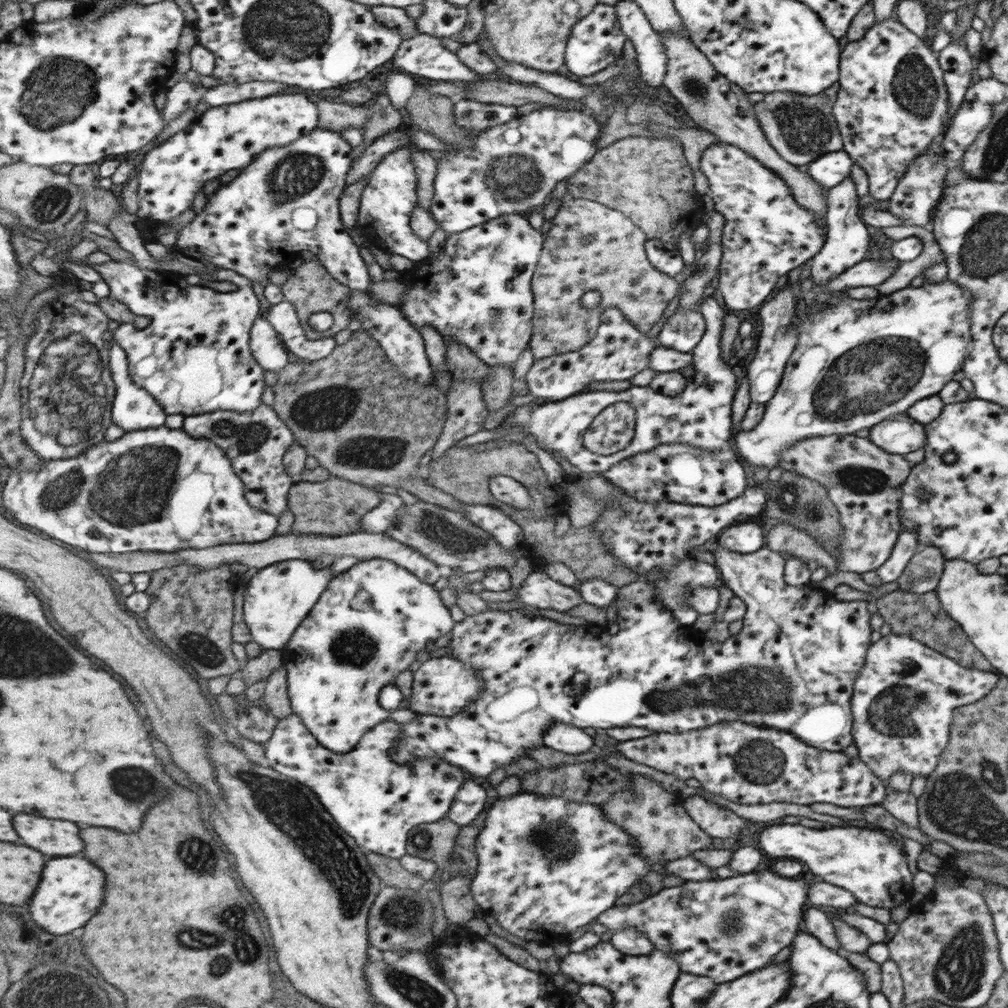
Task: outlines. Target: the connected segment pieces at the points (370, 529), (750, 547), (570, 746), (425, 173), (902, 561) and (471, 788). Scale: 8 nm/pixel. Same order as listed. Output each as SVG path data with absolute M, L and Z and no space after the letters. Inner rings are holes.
M387 490L381 493L380 498L382 498L382 501L376 508L362 517L358 531L370 534L385 534L386 530L392 526L395 511L402 506L402 497L394 496Z
M736 522L722 530L715 542L722 548L728 548L730 552L750 554L764 546L764 532L757 523Z
M552 724L544 734L544 746L566 754L588 752L594 746L593 738L584 729L570 724Z
M416 151L412 152L412 157L417 166L417 177L419 178L418 204L430 211L435 194L435 180L439 172L437 156L431 152Z
M902 530L888 560L878 568L882 584L898 581L920 548L918 534L914 530Z
M473 779L464 781L456 795L454 808L451 808L451 815L448 818L458 826L472 823L479 814L483 814L484 803L486 802L486 791Z

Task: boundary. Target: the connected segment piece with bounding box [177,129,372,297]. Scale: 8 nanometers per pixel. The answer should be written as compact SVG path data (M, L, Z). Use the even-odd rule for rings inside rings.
M320 129L288 147L268 150L258 157L236 182L222 185L212 194L196 220L181 231L177 248L184 259L196 264L212 262L266 286L272 283L268 279L270 272L278 270L268 264L268 254L308 250L324 261L338 281L372 297L368 266L360 256L360 246L346 232L340 214L340 198L355 164L354 146L342 132ZM302 208L316 210L319 221L314 228L300 228L294 220L294 214Z

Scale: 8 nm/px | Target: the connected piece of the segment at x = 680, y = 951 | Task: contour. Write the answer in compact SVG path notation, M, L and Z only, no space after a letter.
M767 870L710 882L686 881L679 886L664 887L656 894L633 903L632 906L609 908L599 916L597 922L604 924L612 932L636 927L648 936L653 948L670 953L680 964L682 972L708 976L718 984L731 983L742 975L767 967L782 948L792 944L796 934L802 930L800 924L804 918L804 910L800 908L804 906L806 886L810 883L812 882L806 882L805 878L780 878L780 875Z

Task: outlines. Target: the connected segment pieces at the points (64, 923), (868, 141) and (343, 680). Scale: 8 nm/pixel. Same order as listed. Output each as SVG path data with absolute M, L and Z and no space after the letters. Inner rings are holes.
M54 858L48 864L48 876L40 886L40 896L32 904L32 914L40 926L52 934L72 934L78 928L84 928L104 906L106 900L108 874L88 858Z
M894 18L875 22L860 40L850 41L842 51L839 82L835 87L833 114L840 135L845 142L844 151L853 163L860 165L868 175L869 199L887 202L899 185L899 180L935 140L940 140L949 124L948 88L944 82L939 58L911 29Z
M373 558L361 561L358 566L350 568L348 572L342 572L342 574L339 574L331 582L331 586L323 598L320 599L320 603L317 604L315 610L311 612L311 616L300 625L299 630L295 632L291 644L283 651L285 664L288 665L288 686L290 687L290 697L292 697L292 706L294 707L295 713L303 718L308 728L314 731L314 735L326 747L332 748L336 752L352 752L360 744L360 739L363 738L364 734L367 734L367 731L390 719L393 711L382 708L380 703L378 703L380 690L384 686L394 685L396 676L399 676L400 672L406 672L408 666L412 662L416 662L418 652L424 650L424 648L426 649L426 642L430 644L430 642L437 641L442 636L446 636L448 632L452 631L454 626L455 622L451 618L448 608L442 604L438 592L430 584L427 584L427 581L420 581L415 576L415 573L408 571L407 568L388 559Z

